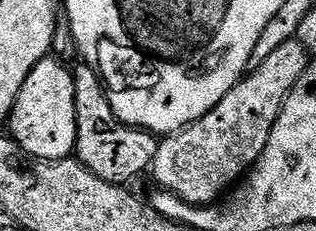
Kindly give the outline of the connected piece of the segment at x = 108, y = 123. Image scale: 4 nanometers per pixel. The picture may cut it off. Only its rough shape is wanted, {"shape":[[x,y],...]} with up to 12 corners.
{"shape":[[75,65],[75,159],[111,184],[147,173],[160,140],[114,114]]}

